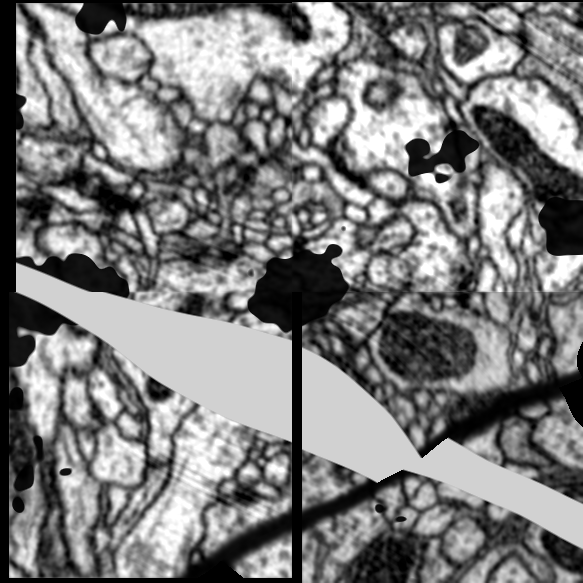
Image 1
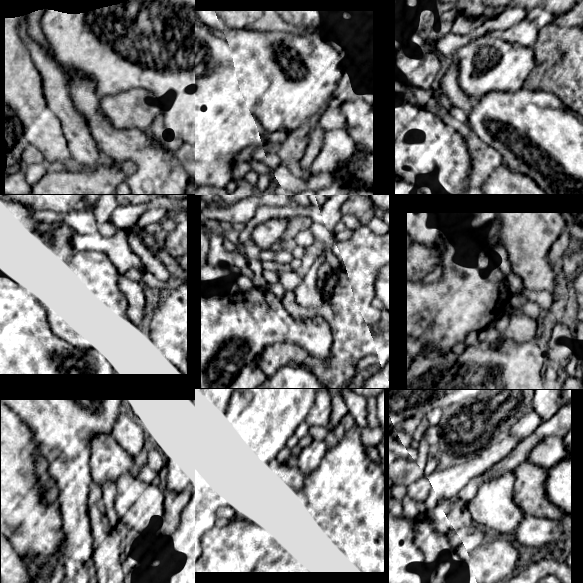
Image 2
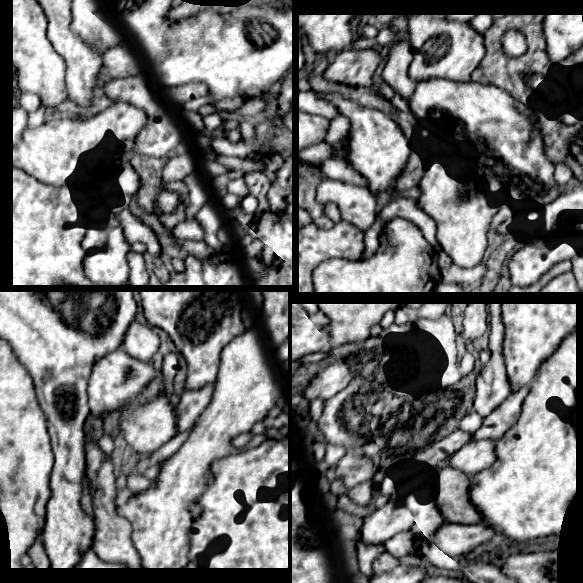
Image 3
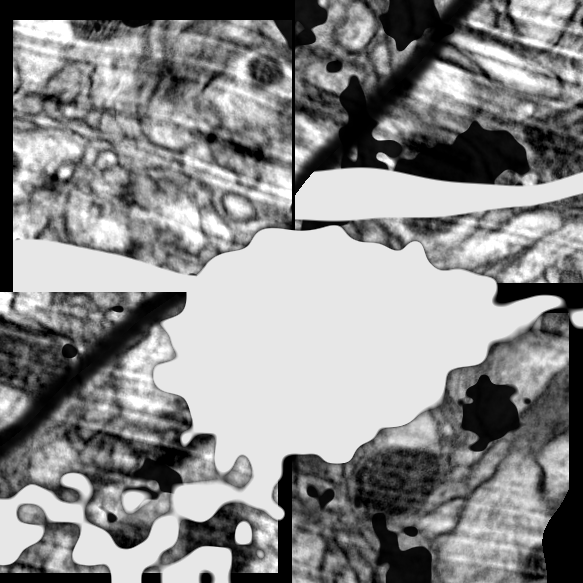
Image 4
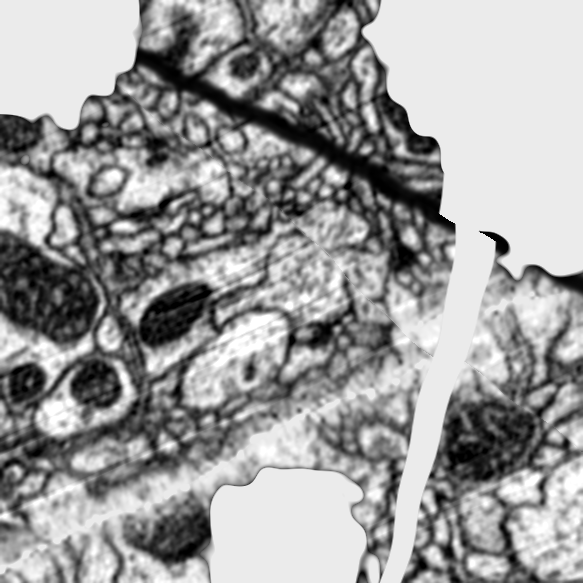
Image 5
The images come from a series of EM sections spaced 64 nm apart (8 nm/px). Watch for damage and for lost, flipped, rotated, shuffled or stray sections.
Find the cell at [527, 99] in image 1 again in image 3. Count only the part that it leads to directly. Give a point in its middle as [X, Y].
[482, 121]

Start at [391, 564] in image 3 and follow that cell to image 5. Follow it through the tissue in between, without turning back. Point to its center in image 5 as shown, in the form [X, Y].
[421, 534]

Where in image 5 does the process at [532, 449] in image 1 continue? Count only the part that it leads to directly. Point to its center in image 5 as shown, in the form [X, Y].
[482, 515]

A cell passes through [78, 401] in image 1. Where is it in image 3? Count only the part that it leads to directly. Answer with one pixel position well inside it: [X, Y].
[116, 379]

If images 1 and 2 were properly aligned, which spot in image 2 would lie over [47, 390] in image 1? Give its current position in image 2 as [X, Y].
[67, 435]

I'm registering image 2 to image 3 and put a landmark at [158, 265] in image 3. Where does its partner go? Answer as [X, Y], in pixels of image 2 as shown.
[150, 291]

